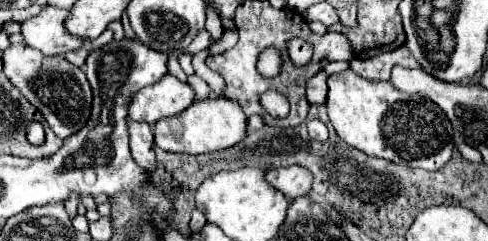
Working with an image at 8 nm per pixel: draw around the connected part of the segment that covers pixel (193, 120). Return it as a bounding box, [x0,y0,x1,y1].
[153,98,247,154]

